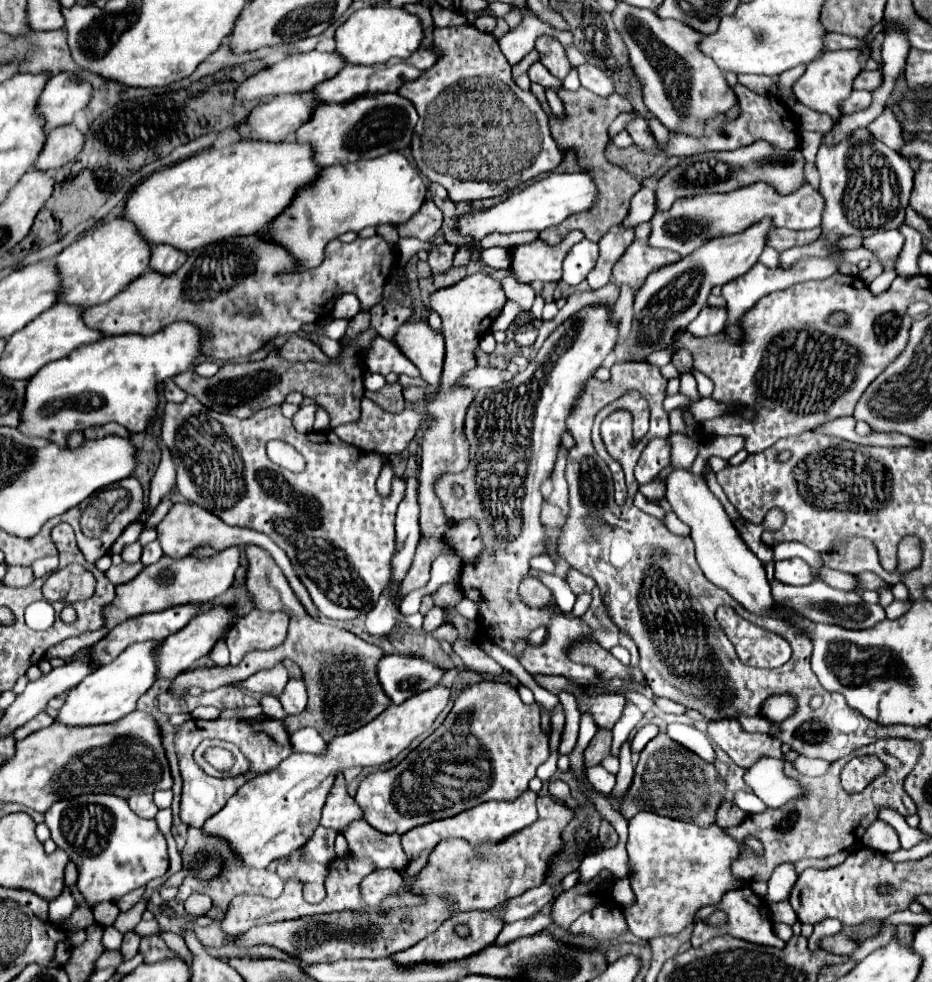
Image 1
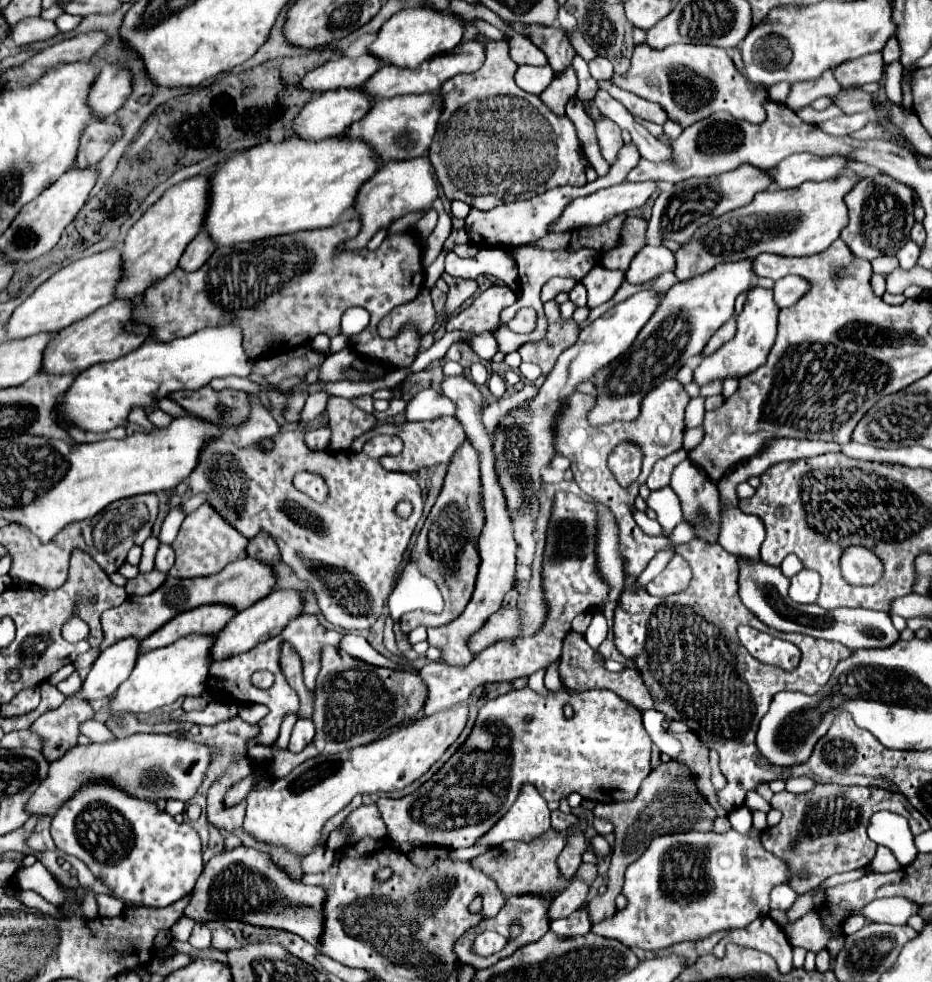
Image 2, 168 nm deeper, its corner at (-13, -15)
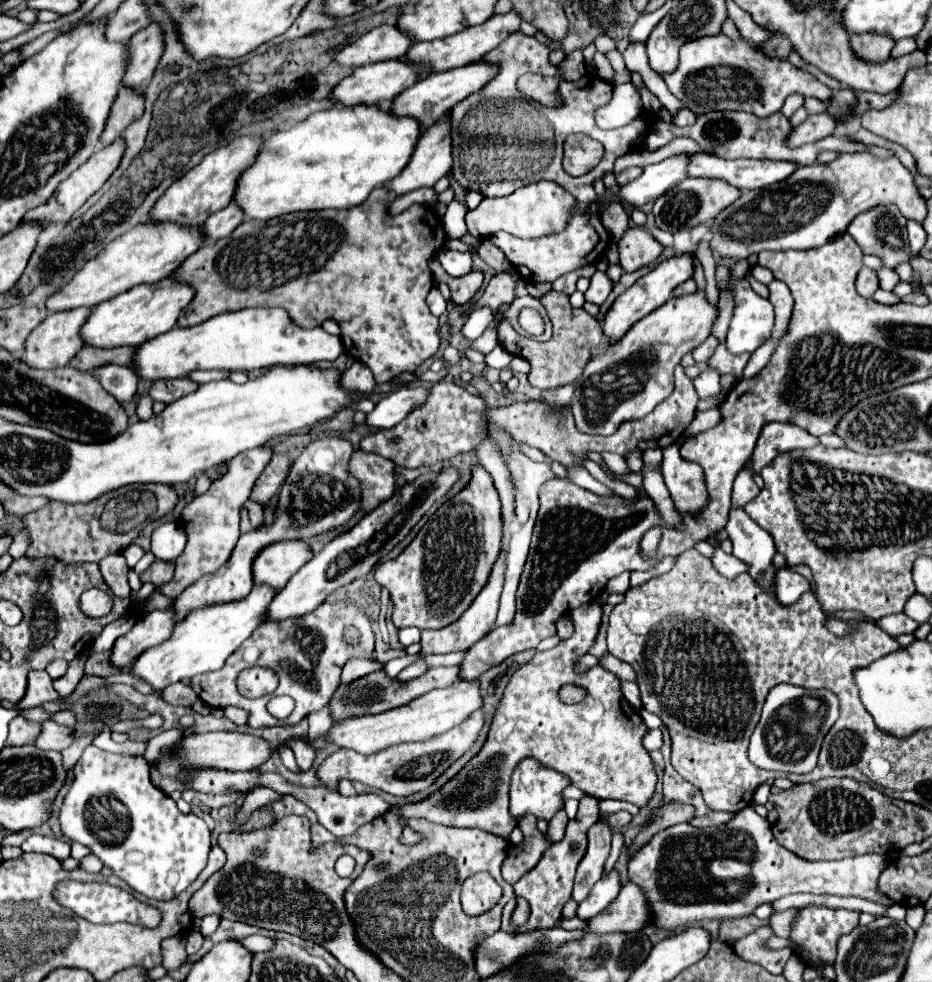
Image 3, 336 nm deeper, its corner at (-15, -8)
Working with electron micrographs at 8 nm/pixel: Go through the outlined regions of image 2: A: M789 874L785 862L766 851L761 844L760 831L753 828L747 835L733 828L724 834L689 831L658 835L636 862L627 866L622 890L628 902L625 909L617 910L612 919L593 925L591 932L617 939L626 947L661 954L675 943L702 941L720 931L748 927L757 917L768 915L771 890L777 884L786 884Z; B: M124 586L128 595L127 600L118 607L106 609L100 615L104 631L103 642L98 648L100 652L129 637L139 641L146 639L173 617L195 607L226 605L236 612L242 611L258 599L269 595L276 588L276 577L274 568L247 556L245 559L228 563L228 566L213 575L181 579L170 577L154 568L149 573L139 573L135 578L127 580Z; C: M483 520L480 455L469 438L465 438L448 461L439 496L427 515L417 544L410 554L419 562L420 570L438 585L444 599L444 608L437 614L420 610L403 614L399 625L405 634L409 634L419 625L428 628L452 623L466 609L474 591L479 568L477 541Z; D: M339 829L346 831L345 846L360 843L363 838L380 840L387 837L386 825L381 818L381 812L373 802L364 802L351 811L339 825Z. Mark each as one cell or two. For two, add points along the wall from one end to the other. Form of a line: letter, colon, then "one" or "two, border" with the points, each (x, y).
A: one
B: two, border (168, 576), (148, 594), (128, 596)
C: one
D: one

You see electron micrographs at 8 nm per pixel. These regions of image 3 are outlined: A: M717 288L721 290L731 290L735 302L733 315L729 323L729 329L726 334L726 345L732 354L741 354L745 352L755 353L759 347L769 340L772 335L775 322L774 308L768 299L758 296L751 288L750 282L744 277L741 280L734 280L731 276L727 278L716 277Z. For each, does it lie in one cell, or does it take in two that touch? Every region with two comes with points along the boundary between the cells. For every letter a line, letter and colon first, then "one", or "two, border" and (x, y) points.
A: one

